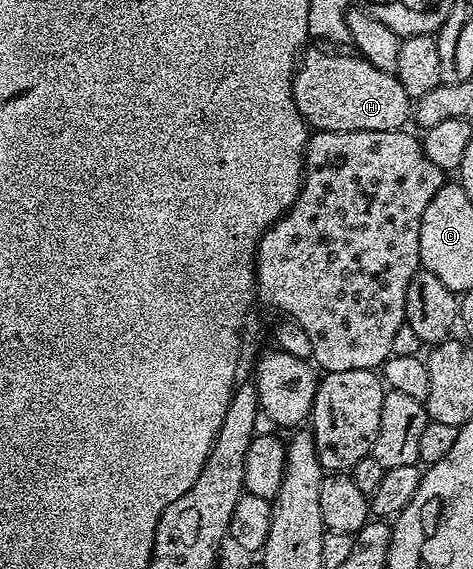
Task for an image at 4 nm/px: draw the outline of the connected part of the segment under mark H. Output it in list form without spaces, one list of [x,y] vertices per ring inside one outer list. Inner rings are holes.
[[[309,47],[301,57],[298,67],[295,69],[295,74],[293,78],[293,102],[296,103],[297,110],[300,111],[302,117],[305,118],[307,125],[313,131],[320,132],[355,132],[356,130],[368,130],[369,132],[392,132],[399,131],[403,129],[411,121],[413,115],[413,99],[406,94],[404,86],[399,82],[395,73],[384,72],[378,70],[376,66],[372,66],[370,62],[364,59],[362,56],[357,55],[352,52],[348,54],[340,54],[338,50],[332,50],[336,52],[326,52],[318,48]]]

